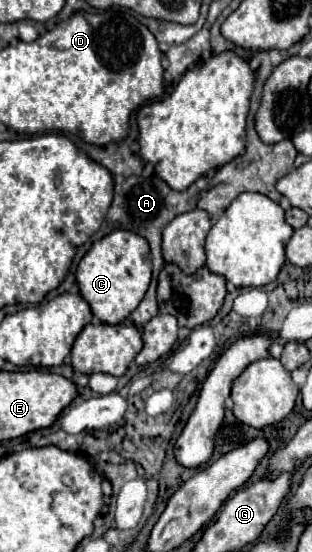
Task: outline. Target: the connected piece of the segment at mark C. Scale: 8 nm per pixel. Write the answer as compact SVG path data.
M112 231L110 235L96 241L90 251L82 257L76 269L76 281L80 285L80 295L90 303L92 313L102 323L122 323L142 301L152 277L150 247L144 237L132 231Z

